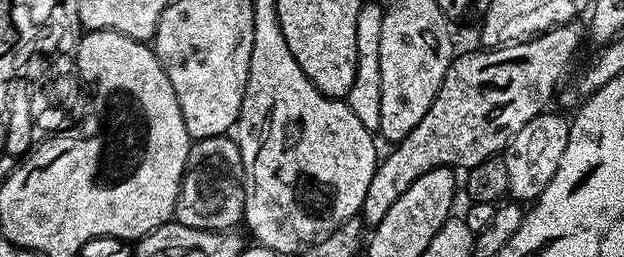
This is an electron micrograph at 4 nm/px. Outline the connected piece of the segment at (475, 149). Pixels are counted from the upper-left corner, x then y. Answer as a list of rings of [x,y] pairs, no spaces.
[[[576,18],[568,24],[559,24],[529,40],[456,55],[425,118],[392,147],[395,149],[384,160],[382,157],[376,163],[361,213],[364,225],[379,224],[381,218],[389,214],[389,206],[393,206],[421,174],[429,174],[434,168],[468,170],[482,160],[500,155],[517,130],[550,105],[547,103],[553,100],[564,79],[563,71],[583,36],[585,40],[585,24],[581,21]]]

